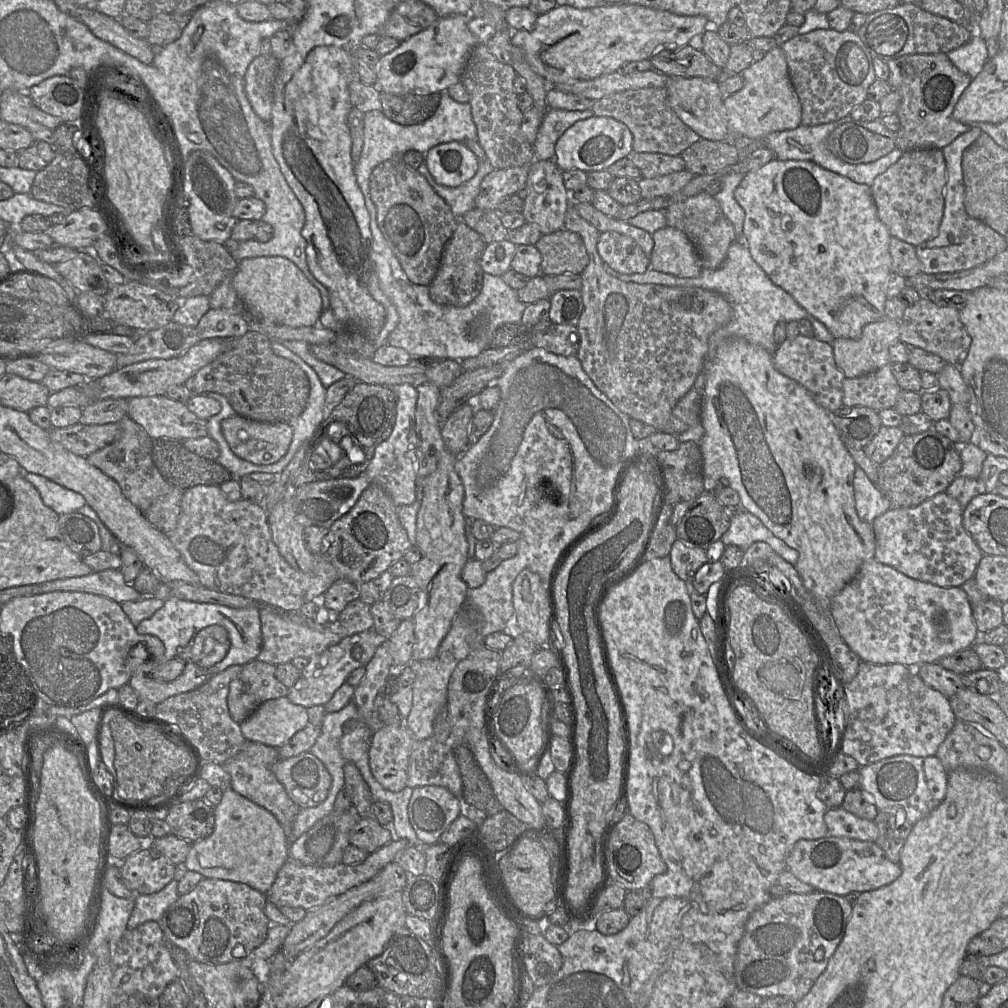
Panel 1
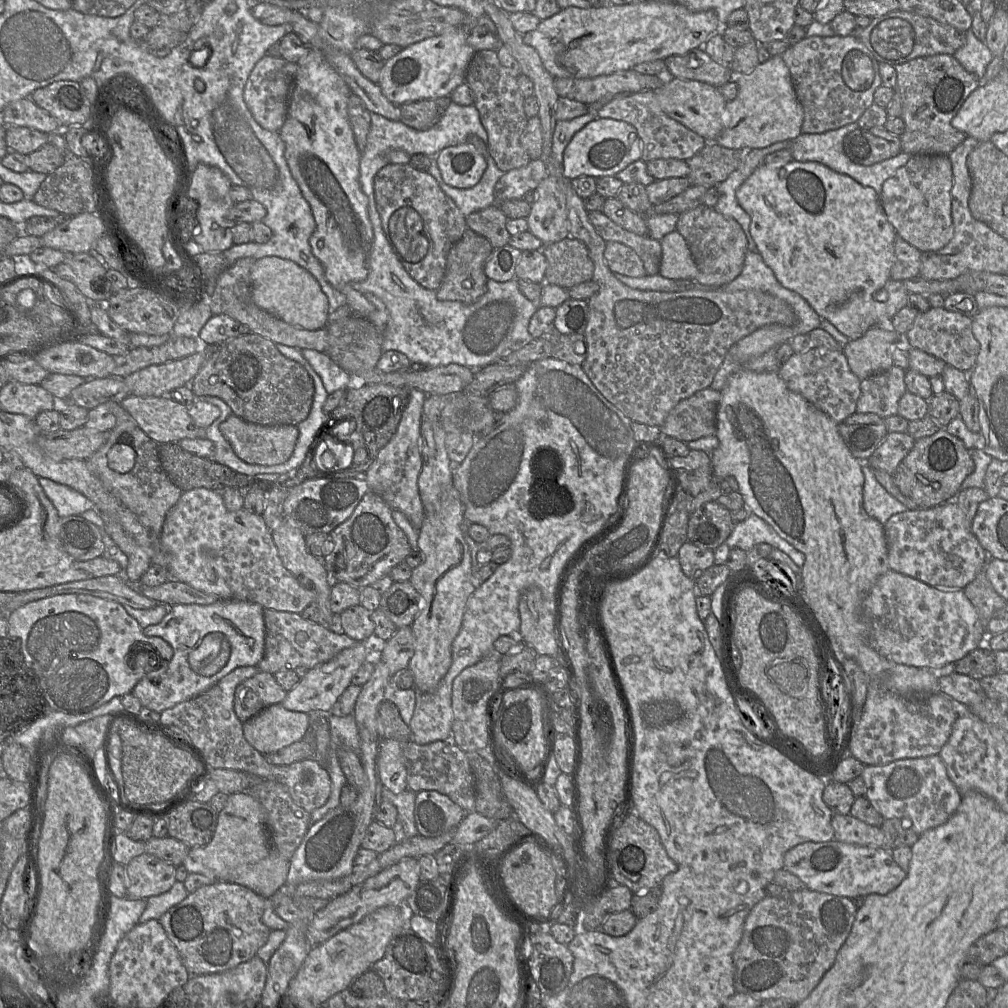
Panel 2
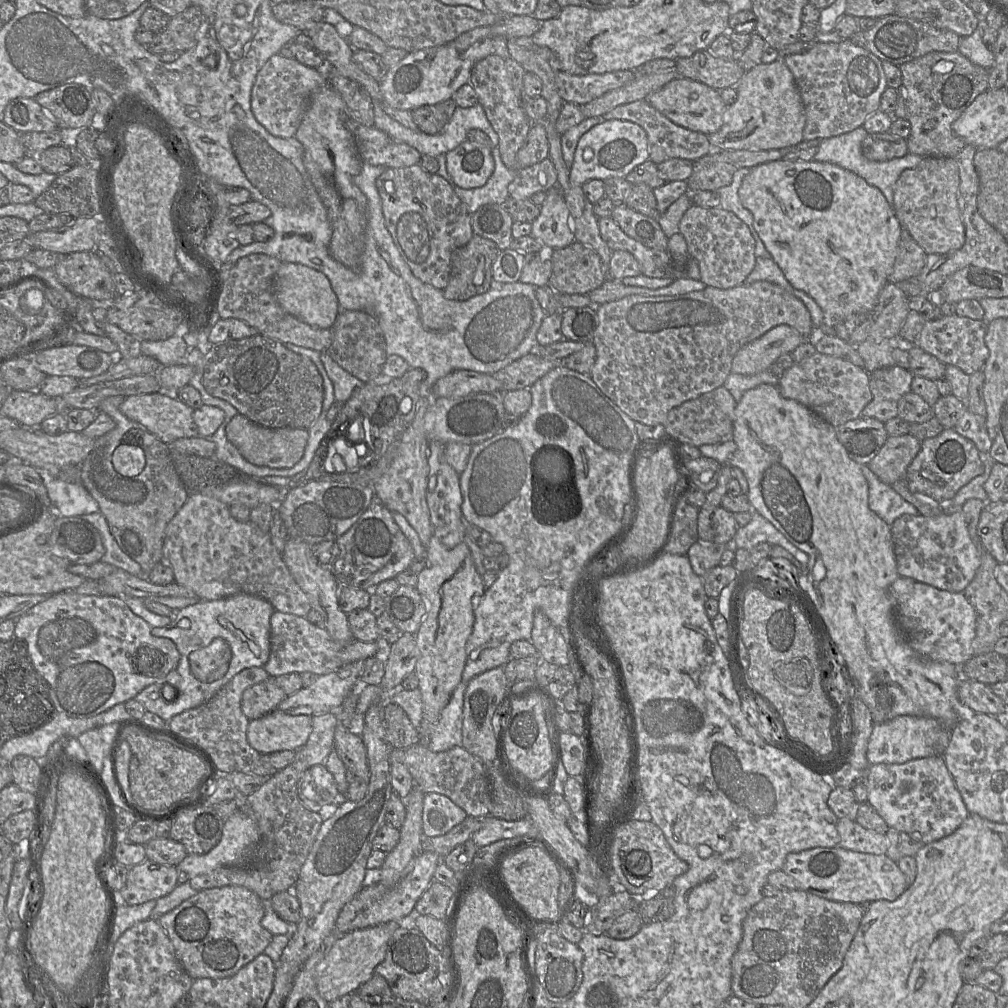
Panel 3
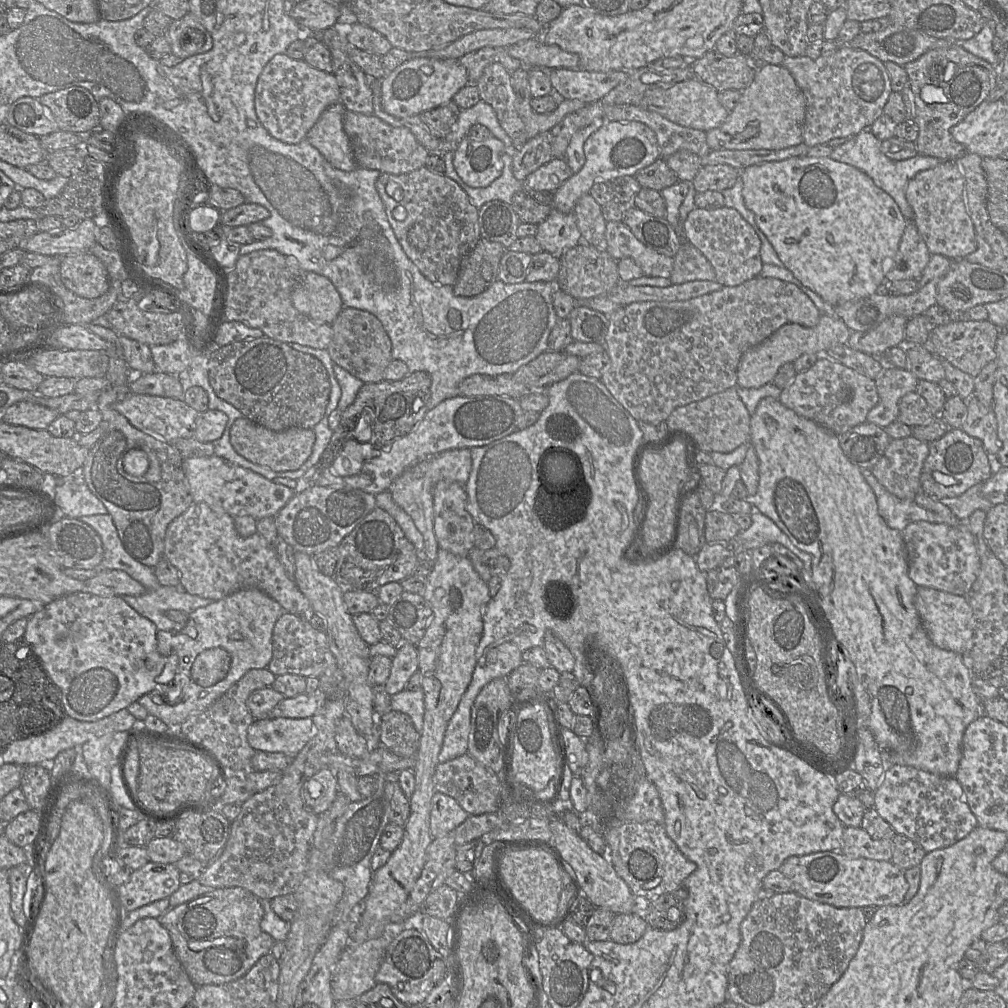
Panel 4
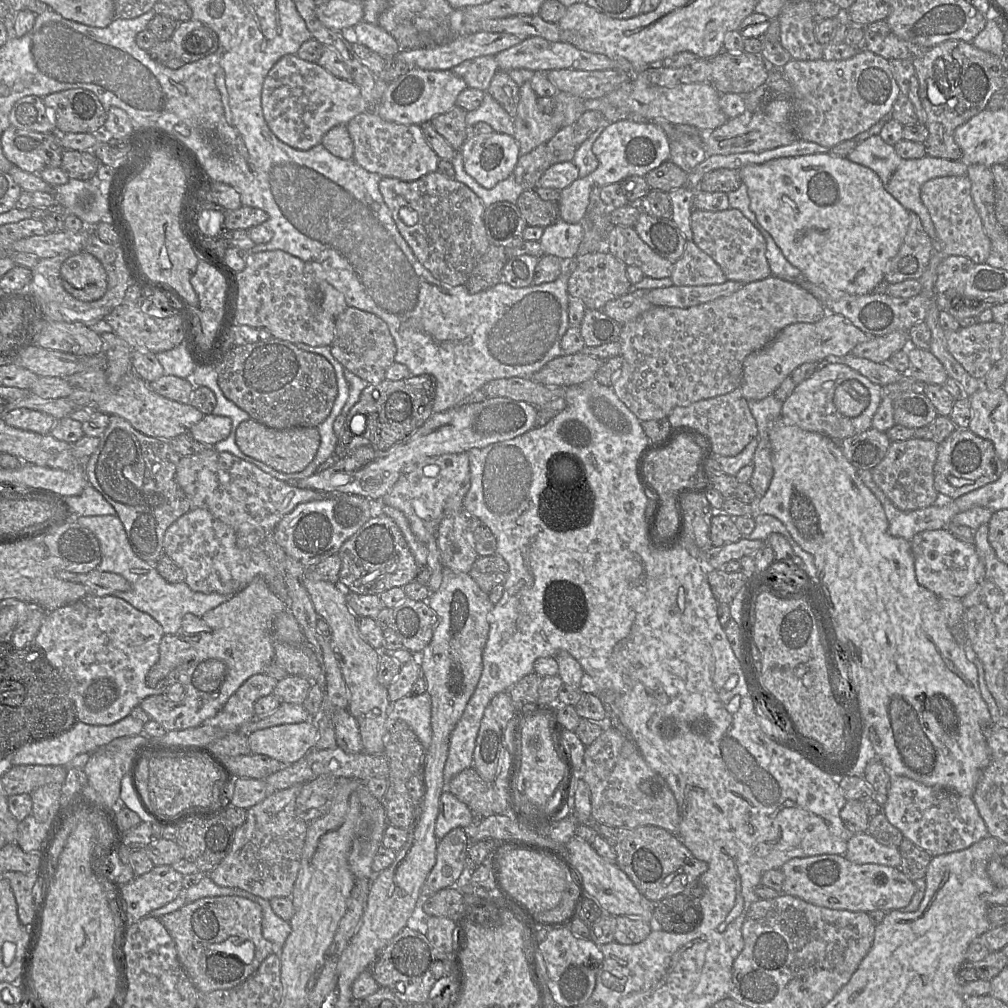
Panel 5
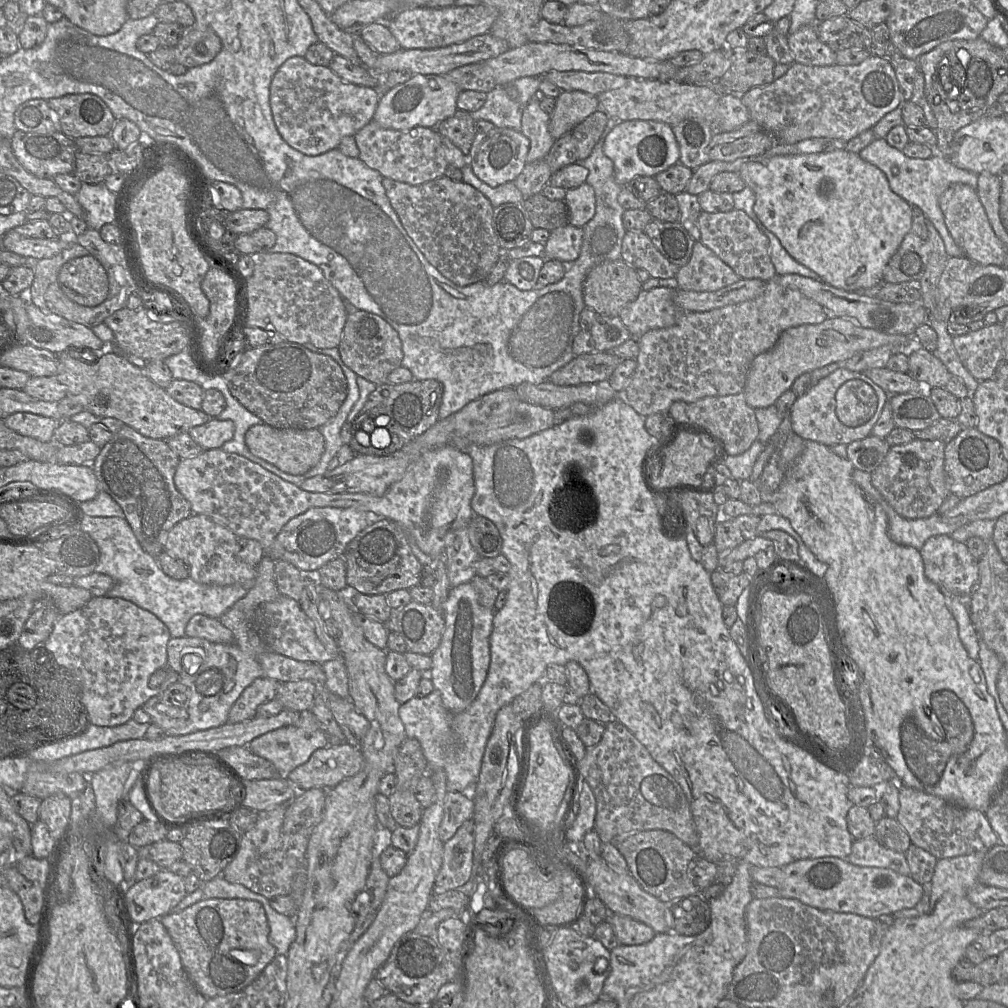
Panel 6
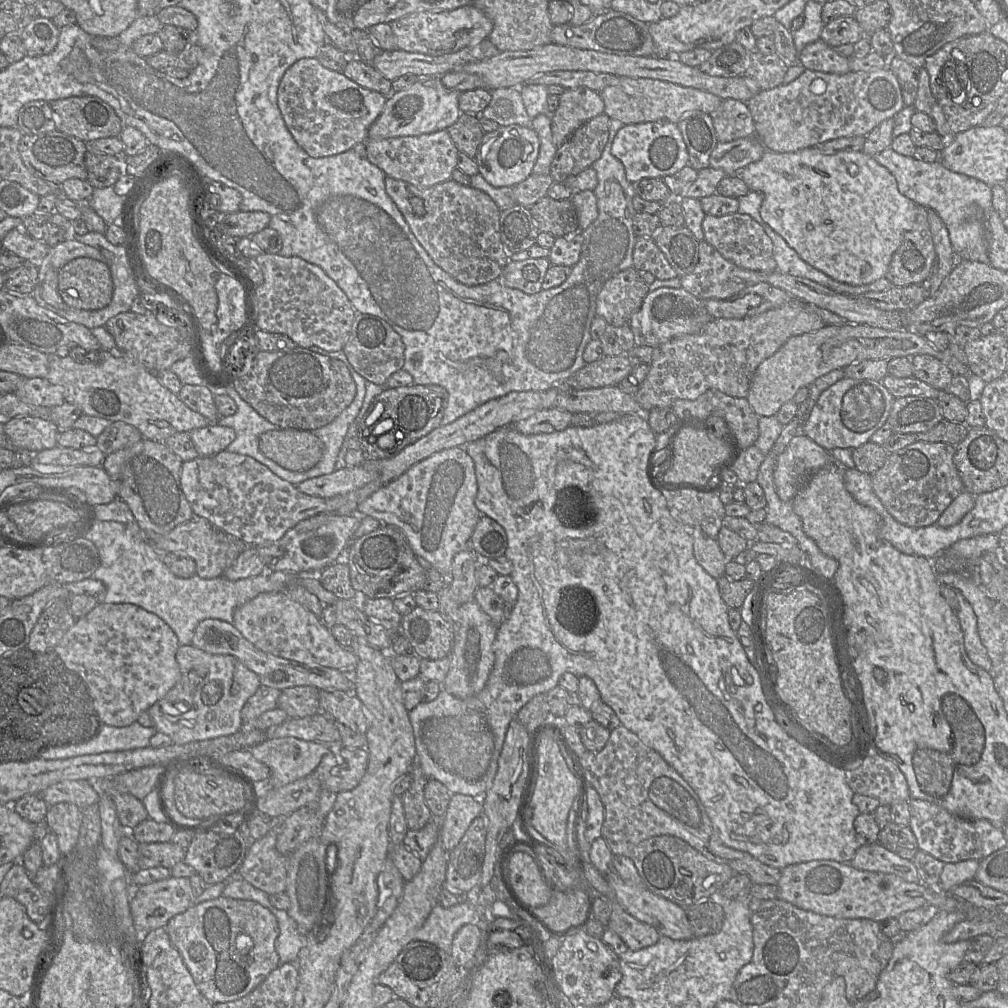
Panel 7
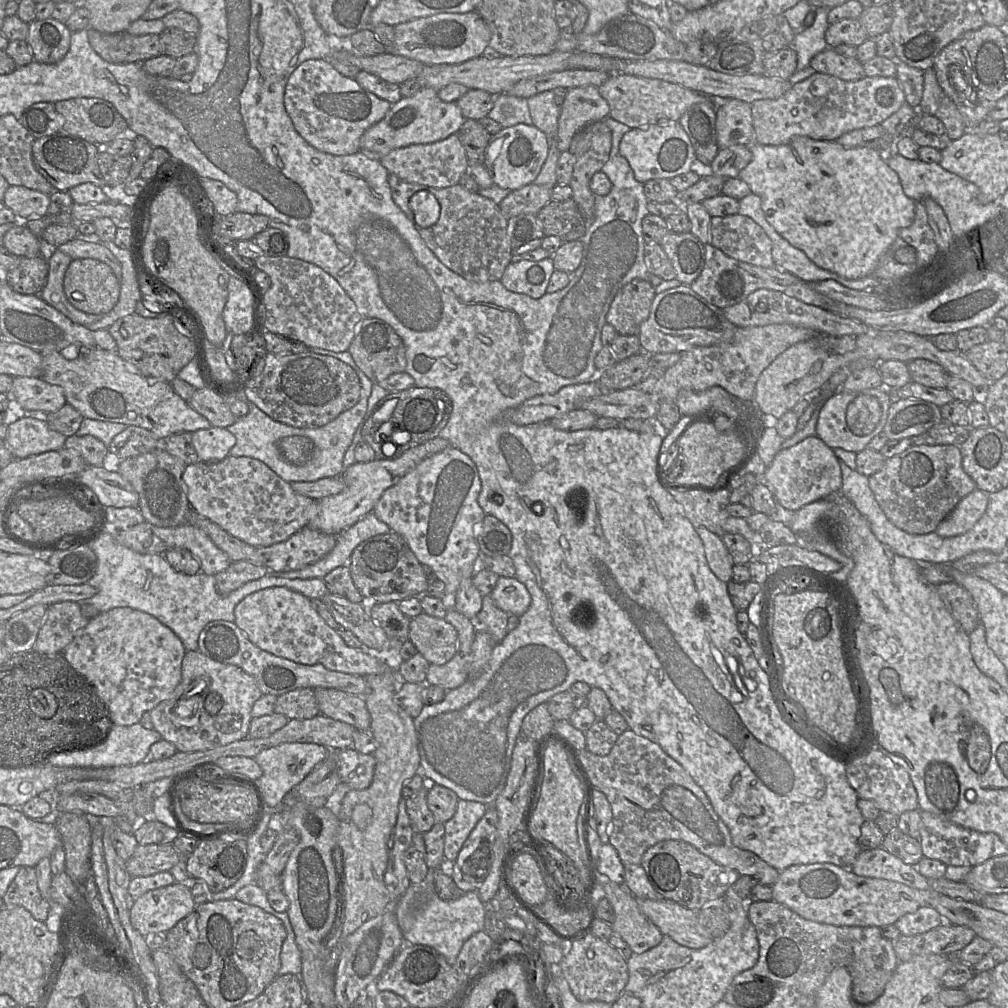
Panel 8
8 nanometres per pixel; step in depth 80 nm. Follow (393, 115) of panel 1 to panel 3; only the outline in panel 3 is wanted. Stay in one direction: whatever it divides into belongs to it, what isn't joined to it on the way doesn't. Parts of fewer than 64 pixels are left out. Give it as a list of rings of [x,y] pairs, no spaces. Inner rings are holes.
[[[450,98],[436,104],[417,107],[411,110],[411,117],[417,130],[433,135],[444,129],[456,107],[456,102]]]

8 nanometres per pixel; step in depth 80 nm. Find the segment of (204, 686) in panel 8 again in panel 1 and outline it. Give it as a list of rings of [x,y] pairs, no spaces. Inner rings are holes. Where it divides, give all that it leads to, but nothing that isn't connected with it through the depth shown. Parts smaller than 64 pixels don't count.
[[[170,598],[150,618],[142,620],[136,631],[142,635],[153,635],[159,638],[165,647],[161,658],[148,658],[133,673],[129,685],[137,693],[139,699],[149,700],[155,705],[167,698],[192,691],[214,675],[232,665],[243,666],[255,660],[261,651],[262,634],[259,615],[260,606],[248,608],[231,608],[212,603],[199,603]]]

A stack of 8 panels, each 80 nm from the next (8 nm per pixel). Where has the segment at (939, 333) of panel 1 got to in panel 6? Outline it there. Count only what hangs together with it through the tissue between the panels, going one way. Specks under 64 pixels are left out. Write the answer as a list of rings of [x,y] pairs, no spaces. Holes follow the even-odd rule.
[[[997,322],[954,336],[952,342],[962,364],[980,382],[994,377],[1002,358],[1003,338],[1003,325]]]

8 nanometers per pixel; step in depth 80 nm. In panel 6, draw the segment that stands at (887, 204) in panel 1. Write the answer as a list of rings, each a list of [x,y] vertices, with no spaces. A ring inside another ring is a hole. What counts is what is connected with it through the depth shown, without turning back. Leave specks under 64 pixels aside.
[[[953,184],[941,194],[939,206],[949,234],[966,257],[980,265],[1004,265],[1005,247],[994,233],[976,189],[966,184]]]

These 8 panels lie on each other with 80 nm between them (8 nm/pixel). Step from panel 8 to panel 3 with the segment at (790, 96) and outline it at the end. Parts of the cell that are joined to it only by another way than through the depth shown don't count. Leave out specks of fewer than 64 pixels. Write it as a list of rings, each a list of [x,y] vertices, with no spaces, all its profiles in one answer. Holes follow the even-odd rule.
[[[850,40],[816,42],[805,53],[780,58],[792,72],[805,107],[803,140],[822,140],[851,132],[879,110],[881,95],[888,87],[882,61]]]

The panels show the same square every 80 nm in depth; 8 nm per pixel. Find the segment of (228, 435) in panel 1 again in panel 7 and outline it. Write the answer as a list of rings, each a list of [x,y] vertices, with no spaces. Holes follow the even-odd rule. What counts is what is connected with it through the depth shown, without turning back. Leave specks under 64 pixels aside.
[[[278,429],[260,435],[259,450],[284,469],[306,472],[321,460],[324,444],[309,430]]]

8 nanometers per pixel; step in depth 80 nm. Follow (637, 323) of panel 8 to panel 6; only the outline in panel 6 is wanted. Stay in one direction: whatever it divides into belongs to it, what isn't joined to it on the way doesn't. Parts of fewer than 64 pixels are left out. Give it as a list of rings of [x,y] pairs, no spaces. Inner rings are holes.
[[[622,259],[593,268],[583,284],[586,308],[598,315],[619,316],[643,290],[636,269]]]

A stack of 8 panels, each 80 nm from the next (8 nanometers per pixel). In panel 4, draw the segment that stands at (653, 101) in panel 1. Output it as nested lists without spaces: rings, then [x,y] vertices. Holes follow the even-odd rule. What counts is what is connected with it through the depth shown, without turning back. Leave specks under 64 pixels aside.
[[[639,105],[606,108],[604,117],[606,121],[637,121],[647,125],[656,135],[662,159],[680,150],[687,150],[700,158],[712,151],[707,144],[705,131],[678,125]]]

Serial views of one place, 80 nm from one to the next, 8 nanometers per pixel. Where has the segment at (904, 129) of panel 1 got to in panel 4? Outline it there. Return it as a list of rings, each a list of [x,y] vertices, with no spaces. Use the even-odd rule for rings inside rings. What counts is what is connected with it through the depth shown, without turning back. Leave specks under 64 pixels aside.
[[[952,45],[948,48],[938,48],[927,51],[918,59],[905,64],[904,69],[907,72],[909,87],[914,94],[915,117],[913,122],[918,127],[918,137],[915,145],[918,154],[938,158],[942,161],[955,161],[966,153],[965,147],[958,143],[951,135],[951,128],[961,122],[968,114],[974,111],[987,98],[991,90],[995,87],[998,70],[987,61],[964,50],[961,46]],[[949,62],[953,62],[956,72],[949,80],[943,80],[939,74],[931,75],[933,66],[947,67]]]

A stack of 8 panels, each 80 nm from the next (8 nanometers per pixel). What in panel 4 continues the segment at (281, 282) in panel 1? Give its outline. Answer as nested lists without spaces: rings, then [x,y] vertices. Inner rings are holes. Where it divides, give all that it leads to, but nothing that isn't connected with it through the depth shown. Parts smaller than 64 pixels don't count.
[[[306,272],[291,295],[293,306],[318,323],[332,324],[344,308],[341,296],[325,276]]]

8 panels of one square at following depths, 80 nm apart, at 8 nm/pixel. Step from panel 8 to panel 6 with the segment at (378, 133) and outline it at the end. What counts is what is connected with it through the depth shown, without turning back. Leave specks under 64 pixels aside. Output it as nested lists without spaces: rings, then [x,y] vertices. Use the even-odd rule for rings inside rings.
[[[414,74],[408,81],[385,90],[380,96],[373,120],[381,127],[394,130],[410,130],[415,127],[436,128],[438,124],[453,116],[457,108],[457,97],[461,89],[445,75]]]

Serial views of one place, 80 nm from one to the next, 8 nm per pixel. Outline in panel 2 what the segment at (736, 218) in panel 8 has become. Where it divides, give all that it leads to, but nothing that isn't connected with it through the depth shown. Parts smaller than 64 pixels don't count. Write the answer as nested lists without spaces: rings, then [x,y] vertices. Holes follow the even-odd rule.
[[[700,205],[679,214],[676,231],[686,240],[697,267],[695,282],[720,289],[733,281],[742,271],[748,240],[741,225],[714,208]]]

